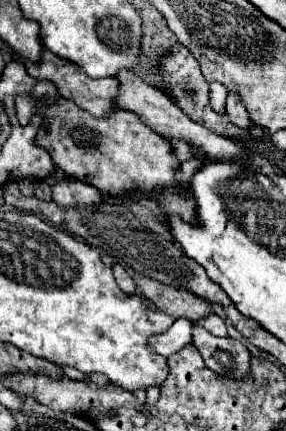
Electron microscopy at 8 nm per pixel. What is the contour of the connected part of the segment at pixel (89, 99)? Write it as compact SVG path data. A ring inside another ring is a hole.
M49 49L43 51L41 55L41 63L25 63L27 65L27 73L33 75L35 79L47 79L47 81L53 81L59 89L59 93L65 97L65 99L71 99L73 103L77 103L81 109L89 111L91 115L113 115L113 111L117 111L117 103L115 103L115 97L117 97L117 91L119 91L119 83L115 77L105 77L105 79L91 79L89 75L85 75L85 71L81 71L81 67L73 65L71 61L65 61L57 55L53 55Z

